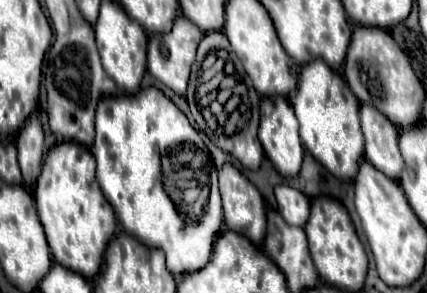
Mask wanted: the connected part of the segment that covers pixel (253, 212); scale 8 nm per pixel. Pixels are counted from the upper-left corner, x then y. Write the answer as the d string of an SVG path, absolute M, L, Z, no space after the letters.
M230 162L218 170L218 178L220 178L220 194L222 194L226 228L246 236L256 246L260 246L264 238L264 224L266 224L262 194Z

